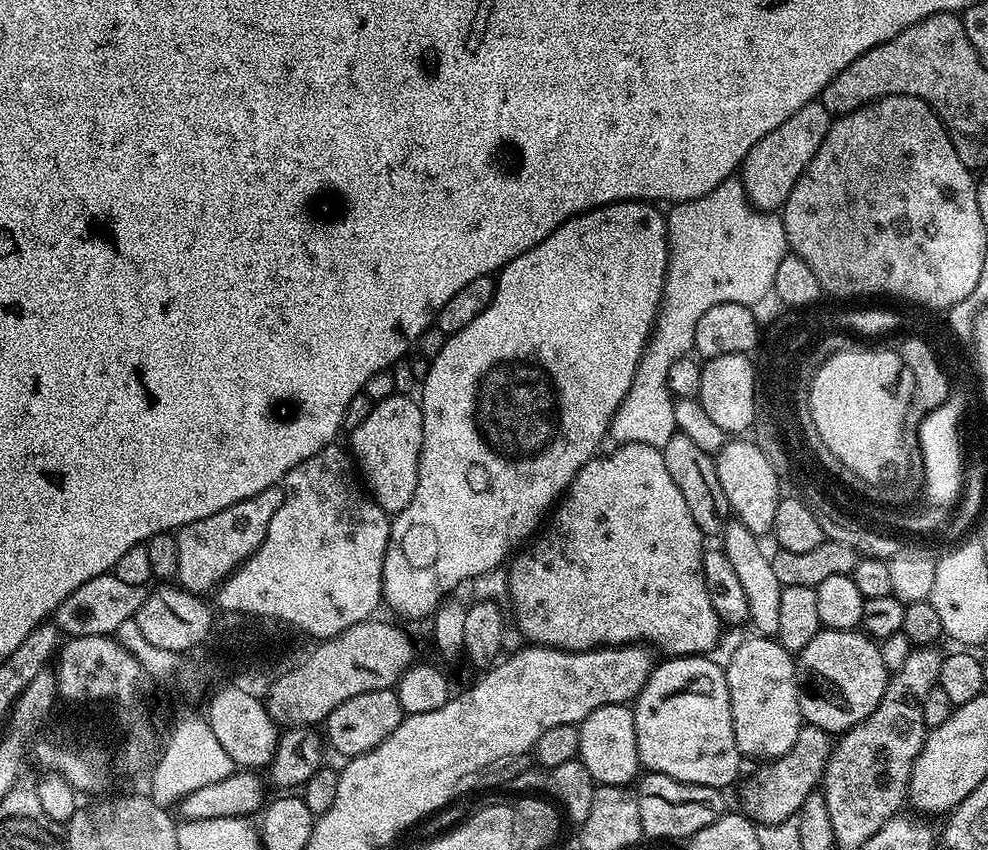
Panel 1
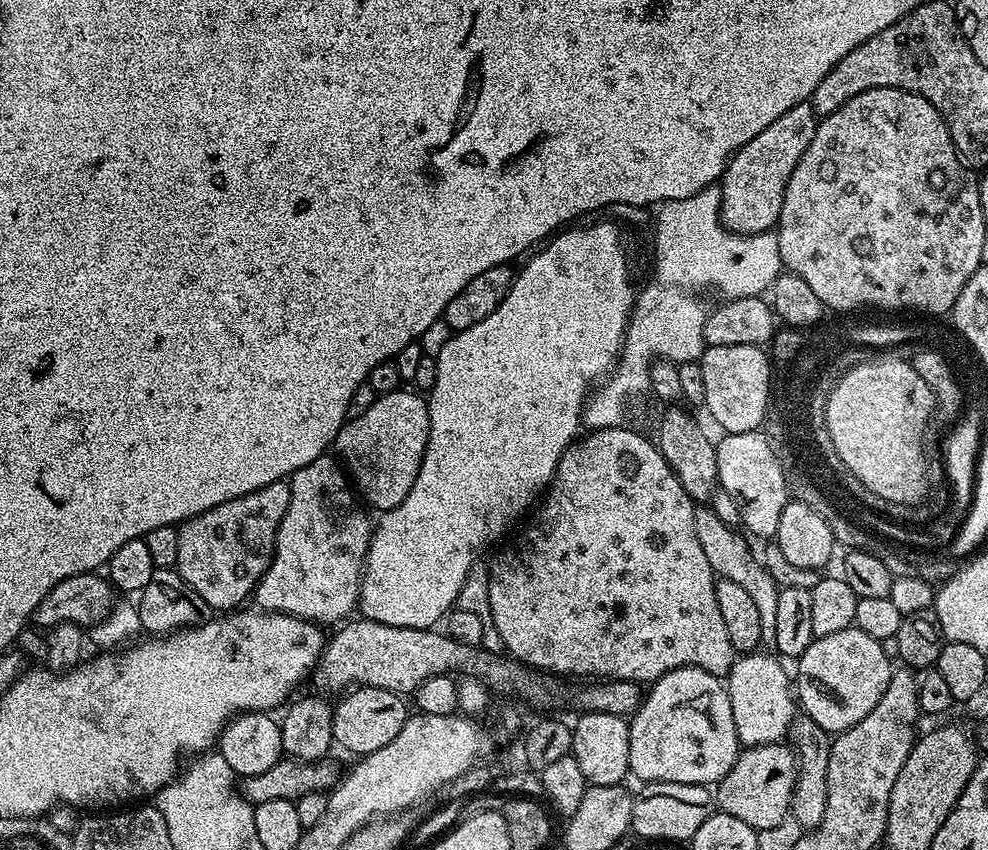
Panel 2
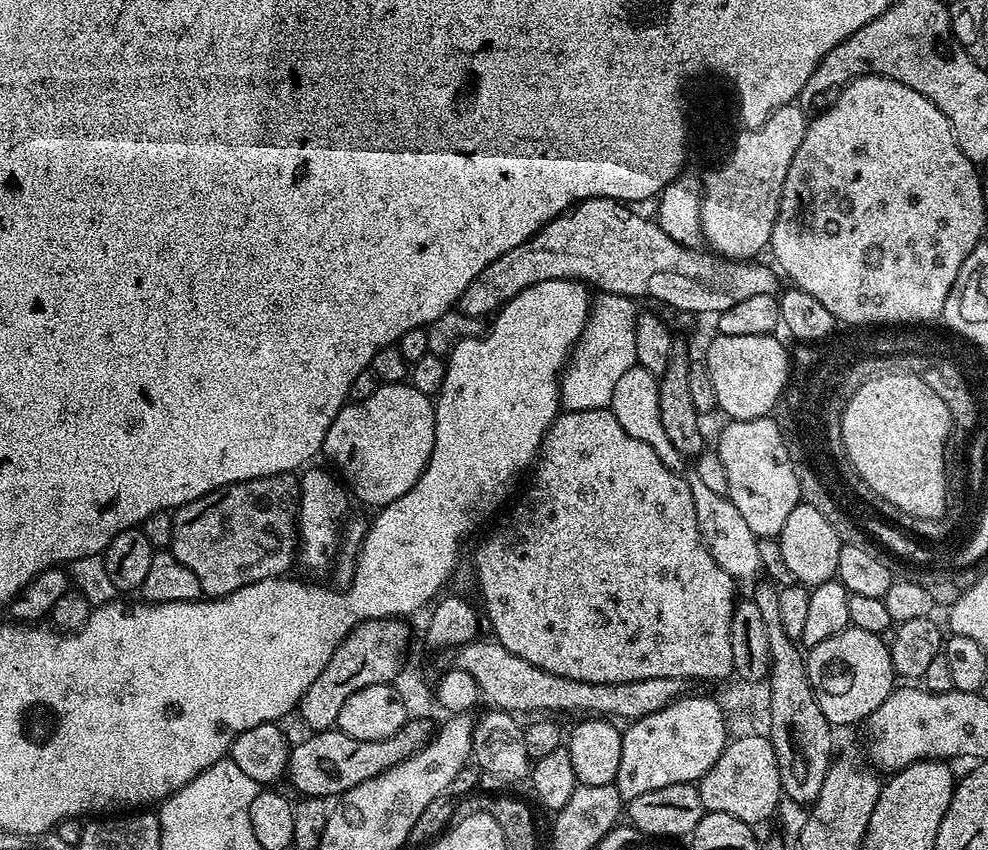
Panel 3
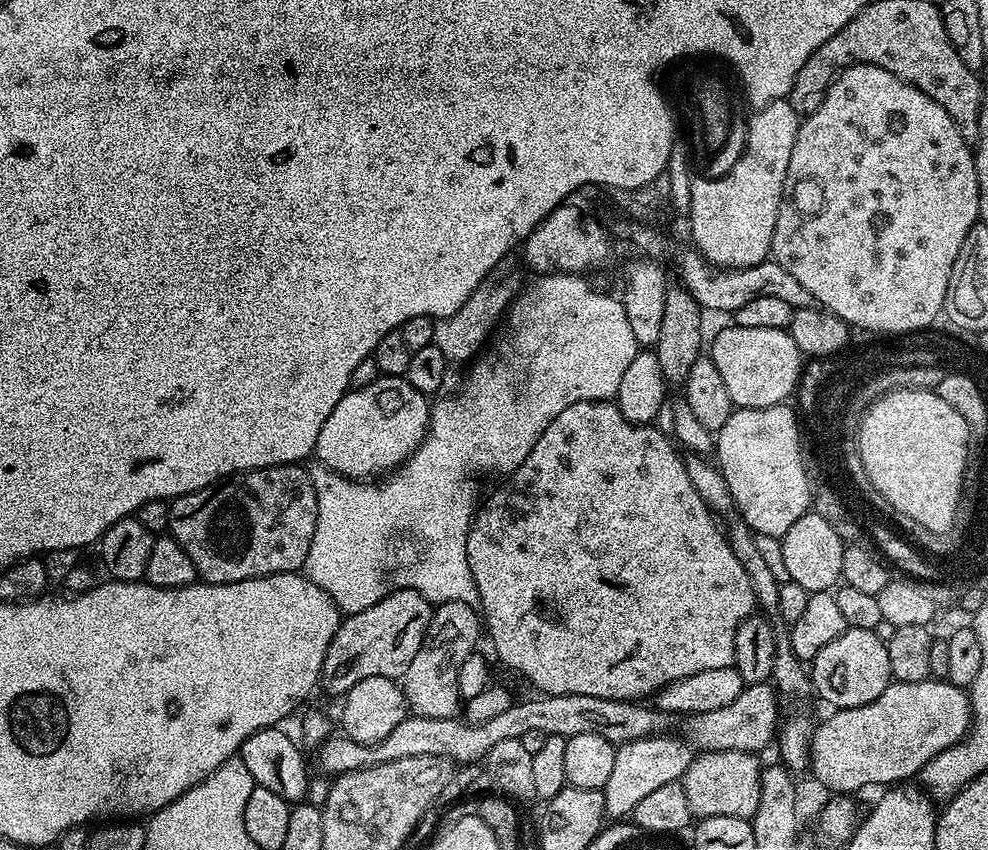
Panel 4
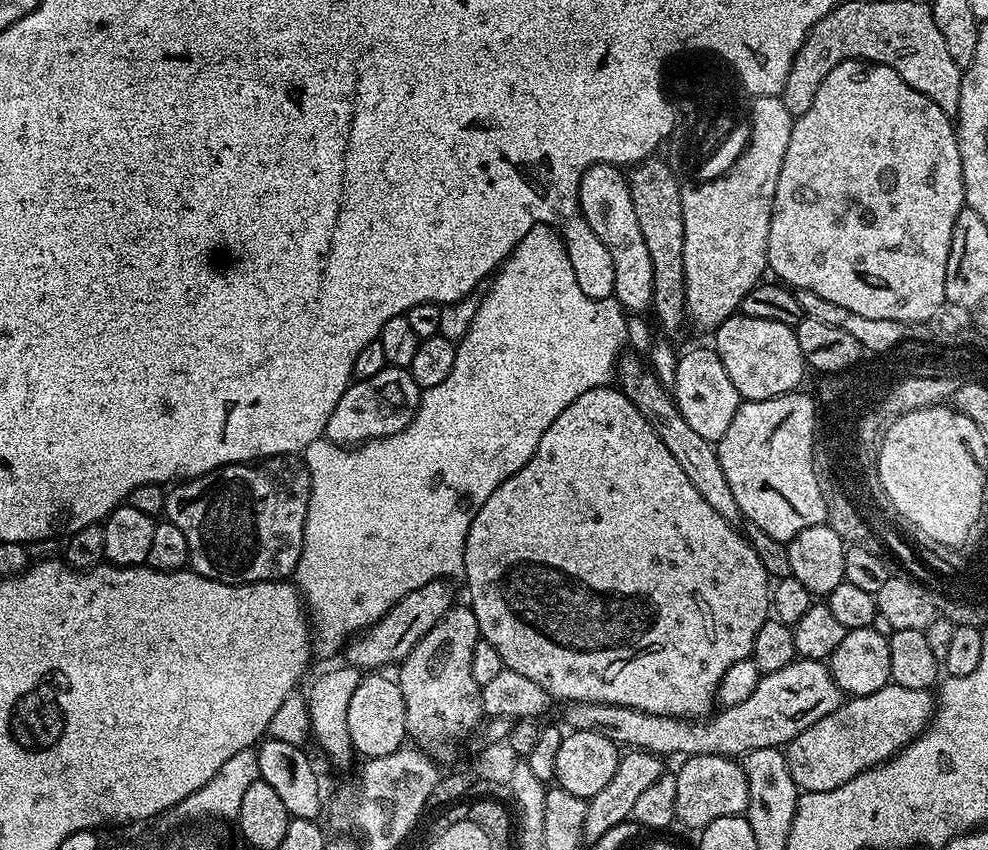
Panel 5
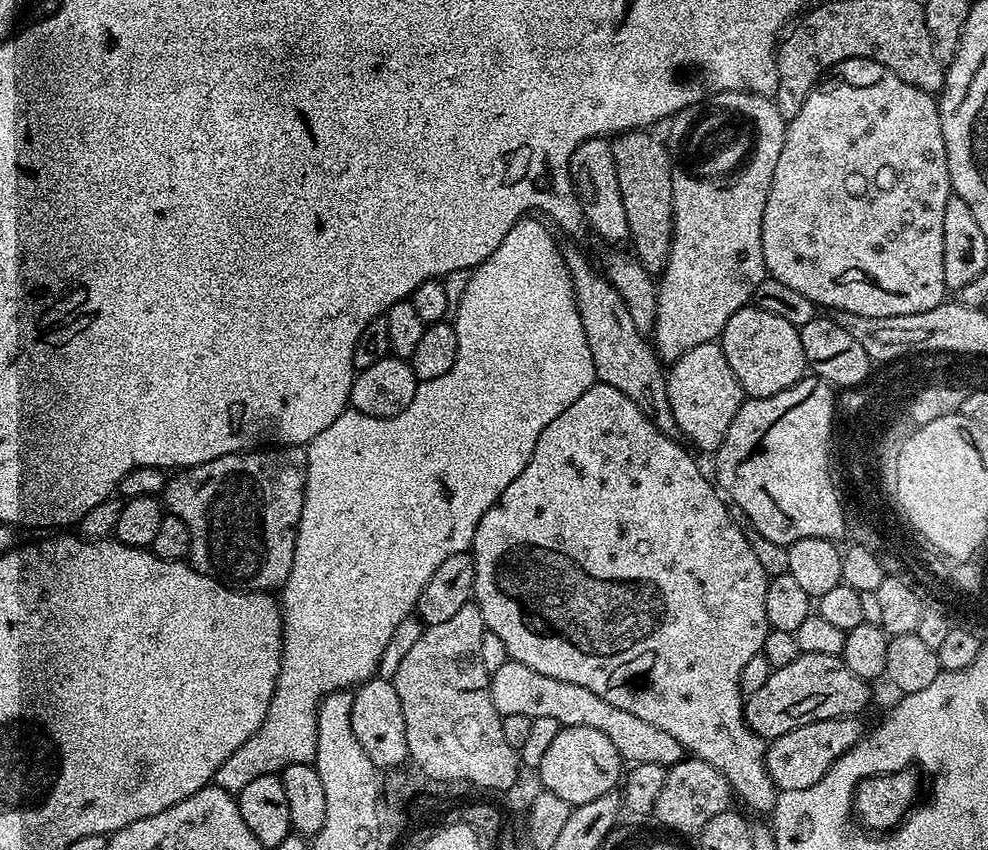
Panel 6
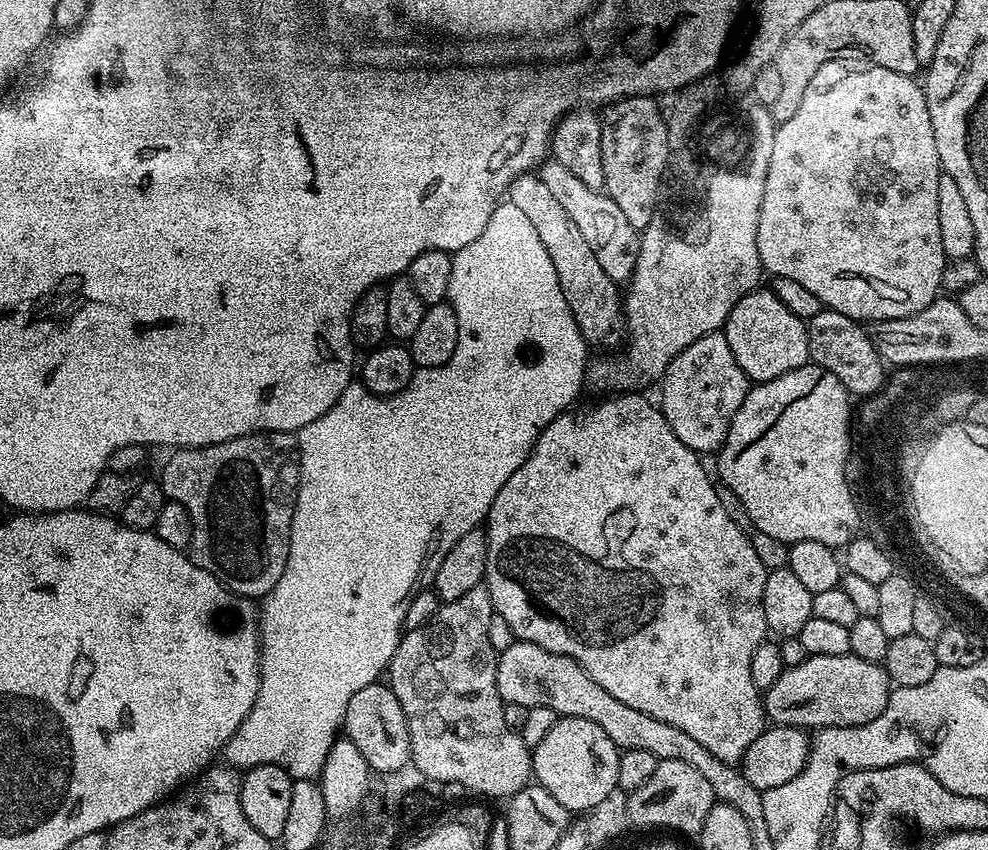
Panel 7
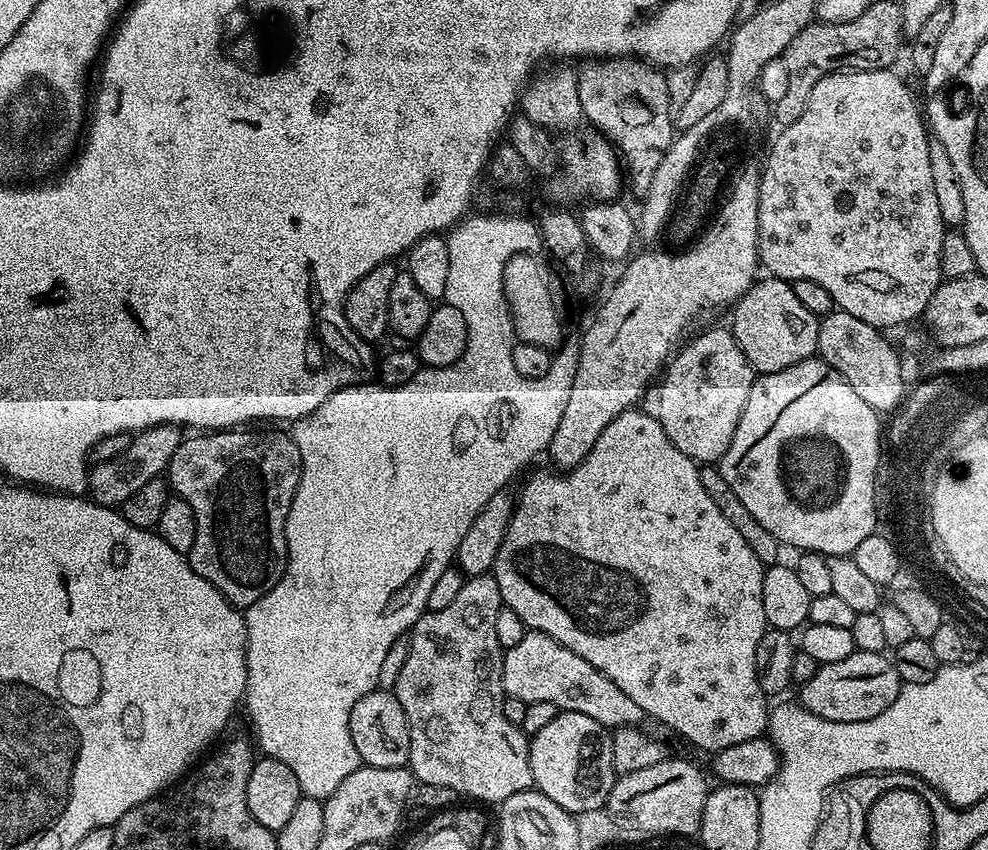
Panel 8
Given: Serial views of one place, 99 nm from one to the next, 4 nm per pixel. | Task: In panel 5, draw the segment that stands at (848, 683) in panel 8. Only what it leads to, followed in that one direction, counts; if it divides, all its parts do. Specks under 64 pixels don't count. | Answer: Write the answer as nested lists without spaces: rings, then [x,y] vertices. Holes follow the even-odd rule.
[[[801,660],[782,666],[782,670],[761,675],[754,694],[738,706],[720,708],[707,718],[685,720],[678,716],[646,714],[626,706],[595,704],[574,700],[563,705],[564,720],[573,732],[601,732],[628,750],[650,752],[661,758],[680,755],[726,756],[738,758],[763,748],[787,746],[806,726],[814,726],[818,718],[826,718],[842,703],[842,693],[832,671],[822,660]]]

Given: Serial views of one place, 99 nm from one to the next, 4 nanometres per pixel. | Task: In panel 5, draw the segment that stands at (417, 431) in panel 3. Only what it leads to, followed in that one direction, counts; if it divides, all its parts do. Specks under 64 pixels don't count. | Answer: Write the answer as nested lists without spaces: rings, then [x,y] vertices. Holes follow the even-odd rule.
[[[386,366],[378,374],[374,374],[374,378],[353,379],[347,390],[342,394],[342,398],[338,398],[338,406],[334,406],[334,414],[330,414],[330,422],[326,422],[324,427],[324,436],[331,440],[333,444],[355,446],[364,443],[366,440],[381,440],[383,436],[398,434],[411,422],[414,414],[420,409],[421,391],[407,368]]]

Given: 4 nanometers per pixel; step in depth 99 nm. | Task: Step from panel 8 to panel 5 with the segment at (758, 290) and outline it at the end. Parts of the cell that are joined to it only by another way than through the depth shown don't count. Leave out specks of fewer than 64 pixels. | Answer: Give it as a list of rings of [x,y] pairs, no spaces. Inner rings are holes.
[[[737,314],[716,327],[714,336],[716,352],[722,358],[722,366],[726,366],[726,374],[730,374],[730,382],[734,382],[734,390],[738,390],[741,401],[769,400],[801,387],[800,379],[806,373],[806,365],[793,325]]]

